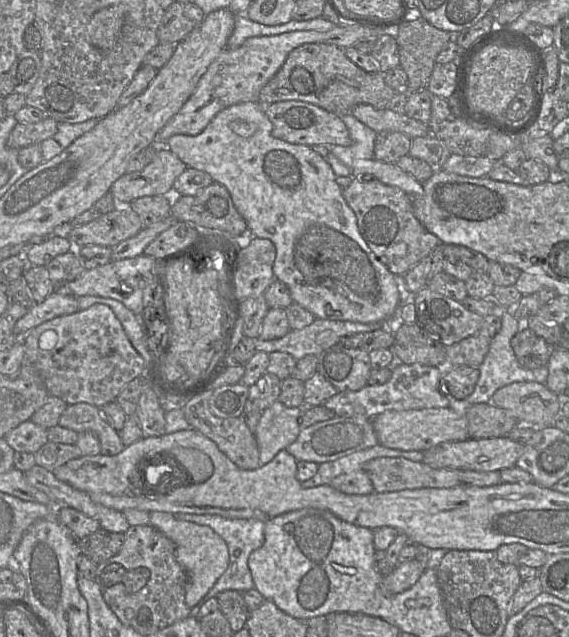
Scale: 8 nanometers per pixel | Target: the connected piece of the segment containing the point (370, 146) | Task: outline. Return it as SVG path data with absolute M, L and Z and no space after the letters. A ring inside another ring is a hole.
M351 114L341 116L352 140L350 146L326 146L348 168L358 159L374 159L377 132L360 122Z

